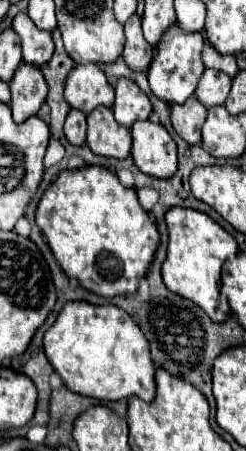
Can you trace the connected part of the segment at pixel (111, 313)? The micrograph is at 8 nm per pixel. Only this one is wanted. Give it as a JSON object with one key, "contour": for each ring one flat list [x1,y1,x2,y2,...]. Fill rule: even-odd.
{"contour":[[67,302,55,324,45,332,43,348,63,384,77,394,99,400,139,396,145,402,155,396,155,368,149,344,131,316,117,306]]}

